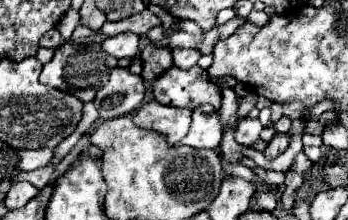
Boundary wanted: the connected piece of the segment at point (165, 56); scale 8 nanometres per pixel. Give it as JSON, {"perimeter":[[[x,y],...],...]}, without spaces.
{"perimeter":[[[154,43],[144,47],[144,51],[140,53],[140,59],[142,59],[140,75],[144,81],[150,81],[150,77],[158,77],[158,73],[162,73],[162,69],[170,69],[170,65],[172,65],[170,49],[156,47]]]}

